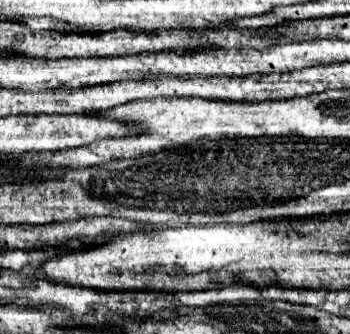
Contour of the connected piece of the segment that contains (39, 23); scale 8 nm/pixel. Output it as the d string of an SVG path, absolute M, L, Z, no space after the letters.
M30 18L24 24L30 26L30 30L44 30L44 28L56 30L56 28L62 28L62 24L56 22L56 20L52 20L52 18Z

